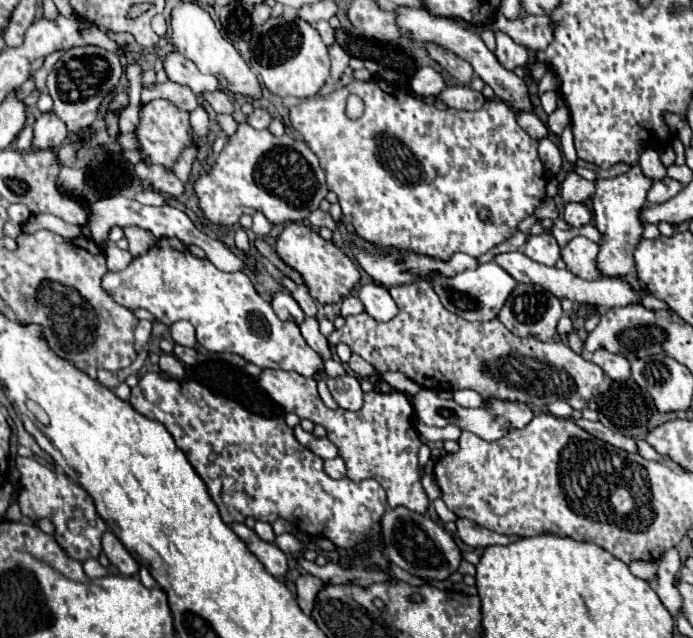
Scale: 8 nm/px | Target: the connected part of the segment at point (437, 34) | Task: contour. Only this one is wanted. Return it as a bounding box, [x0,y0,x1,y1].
[397,8,531,110]

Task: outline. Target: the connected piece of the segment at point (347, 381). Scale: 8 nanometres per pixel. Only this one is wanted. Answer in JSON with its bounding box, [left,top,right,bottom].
[327,374,363,410]

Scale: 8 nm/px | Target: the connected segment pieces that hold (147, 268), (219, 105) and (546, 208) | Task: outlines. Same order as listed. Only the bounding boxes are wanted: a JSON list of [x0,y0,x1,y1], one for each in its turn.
[[103,238,323,376],[203,90,233,114],[536,196,571,230]]

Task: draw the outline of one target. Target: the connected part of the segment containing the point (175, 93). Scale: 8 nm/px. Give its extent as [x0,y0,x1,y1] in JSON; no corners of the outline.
[141,82,199,112]

